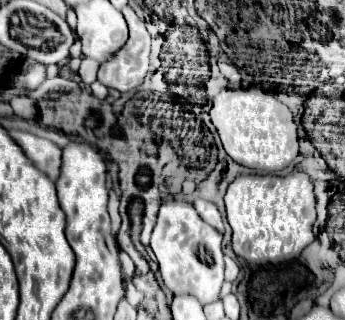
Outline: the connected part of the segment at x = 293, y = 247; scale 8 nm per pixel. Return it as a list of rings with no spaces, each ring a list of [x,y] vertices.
[[[250,174],[238,176],[226,192],[226,214],[232,226],[232,250],[248,264],[280,264],[300,256],[314,242],[312,226],[316,222],[314,186],[308,174],[288,176]]]

